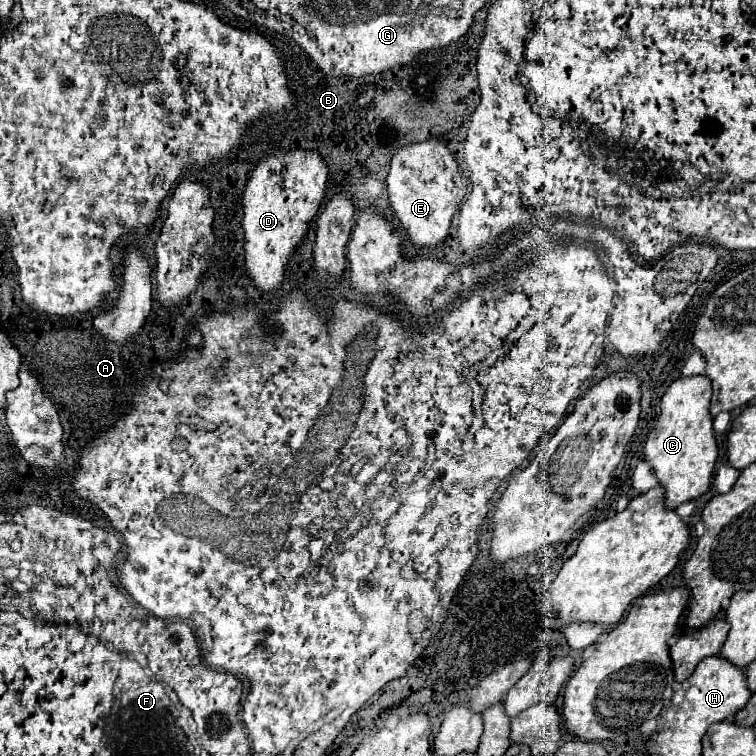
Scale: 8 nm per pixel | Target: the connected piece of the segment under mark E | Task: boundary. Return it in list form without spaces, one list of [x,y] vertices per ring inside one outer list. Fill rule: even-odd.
[[[425,140],[407,144],[395,152],[389,166],[387,190],[395,218],[411,242],[415,246],[437,246],[449,234],[451,218],[467,192],[467,180],[443,142]]]

